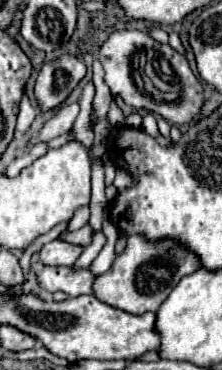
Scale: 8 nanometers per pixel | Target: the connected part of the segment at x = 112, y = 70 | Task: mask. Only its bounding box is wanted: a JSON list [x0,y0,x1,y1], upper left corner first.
[97,30,205,124]

